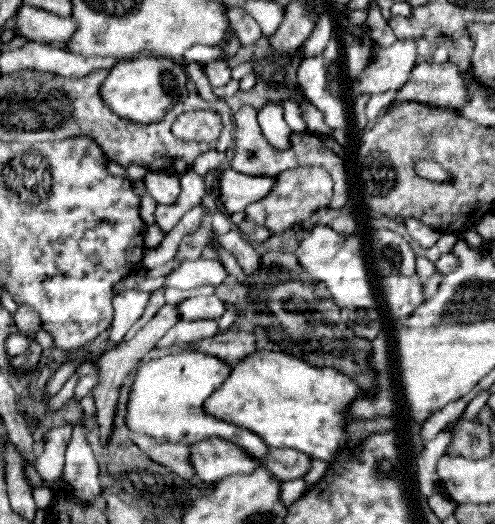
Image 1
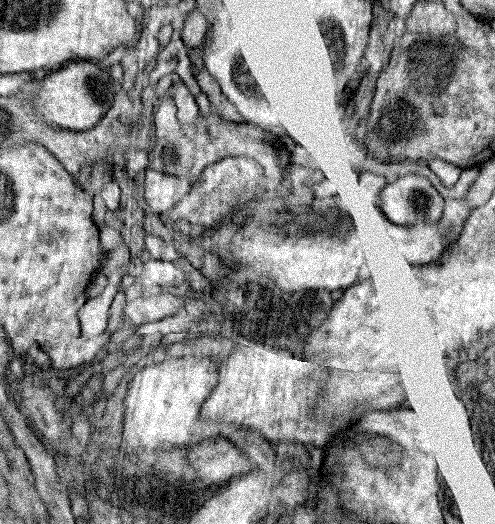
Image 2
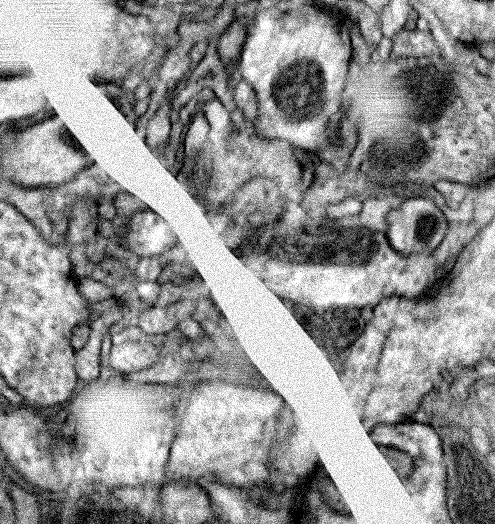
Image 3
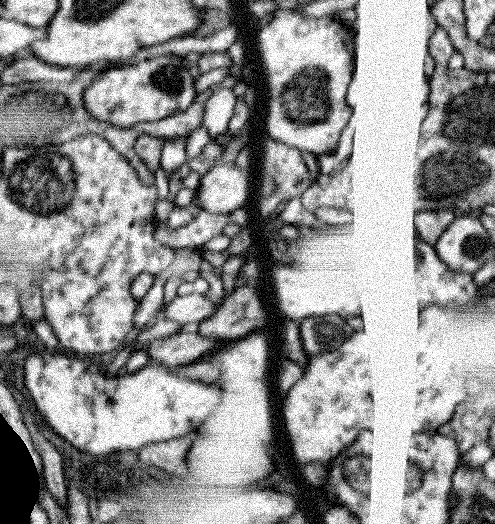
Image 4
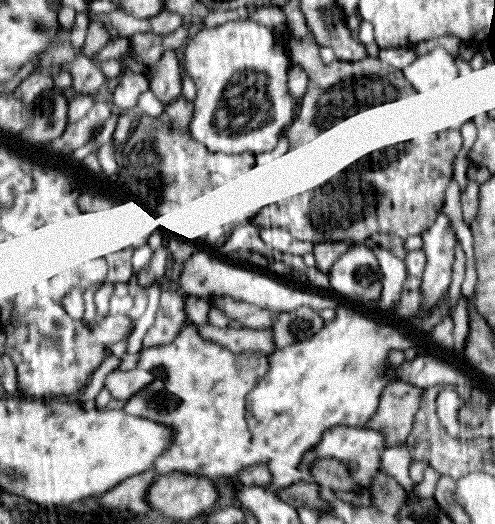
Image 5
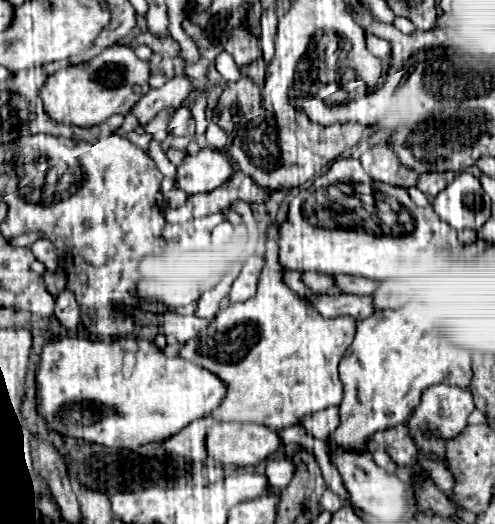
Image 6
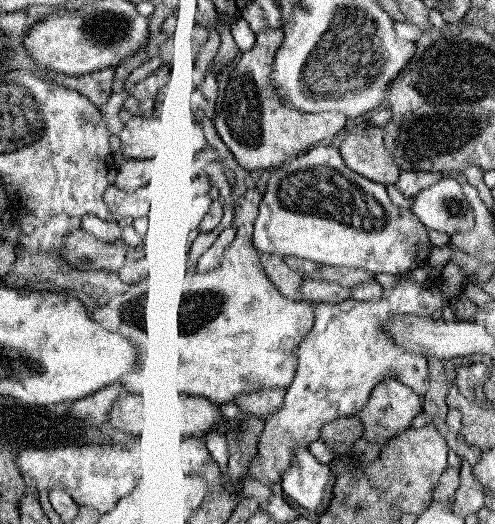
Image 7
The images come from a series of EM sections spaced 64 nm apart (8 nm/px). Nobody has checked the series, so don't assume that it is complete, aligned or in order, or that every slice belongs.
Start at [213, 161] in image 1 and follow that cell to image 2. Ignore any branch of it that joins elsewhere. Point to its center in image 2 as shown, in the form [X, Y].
[136, 162]

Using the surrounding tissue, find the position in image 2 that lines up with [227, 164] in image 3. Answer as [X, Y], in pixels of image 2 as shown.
[195, 145]

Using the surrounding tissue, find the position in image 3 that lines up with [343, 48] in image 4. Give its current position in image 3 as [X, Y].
[336, 39]

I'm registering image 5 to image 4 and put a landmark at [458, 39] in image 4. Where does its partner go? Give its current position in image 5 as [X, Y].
[326, 34]

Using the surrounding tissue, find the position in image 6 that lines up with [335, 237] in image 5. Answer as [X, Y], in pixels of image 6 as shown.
[435, 164]

